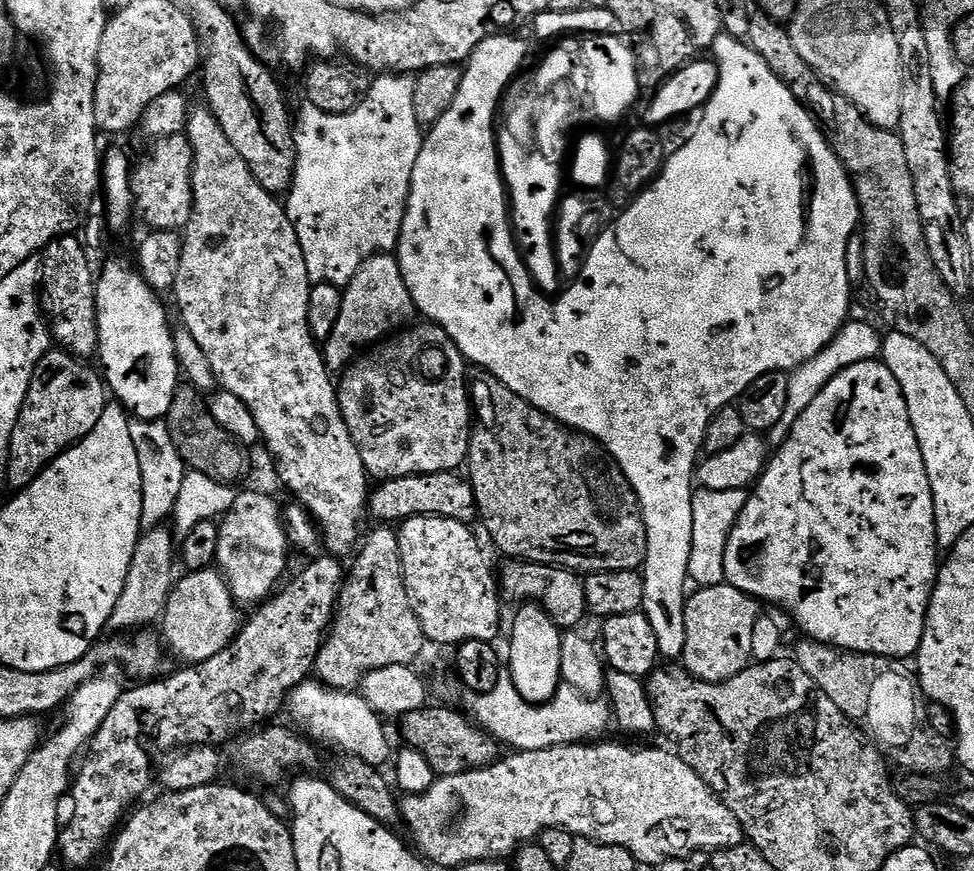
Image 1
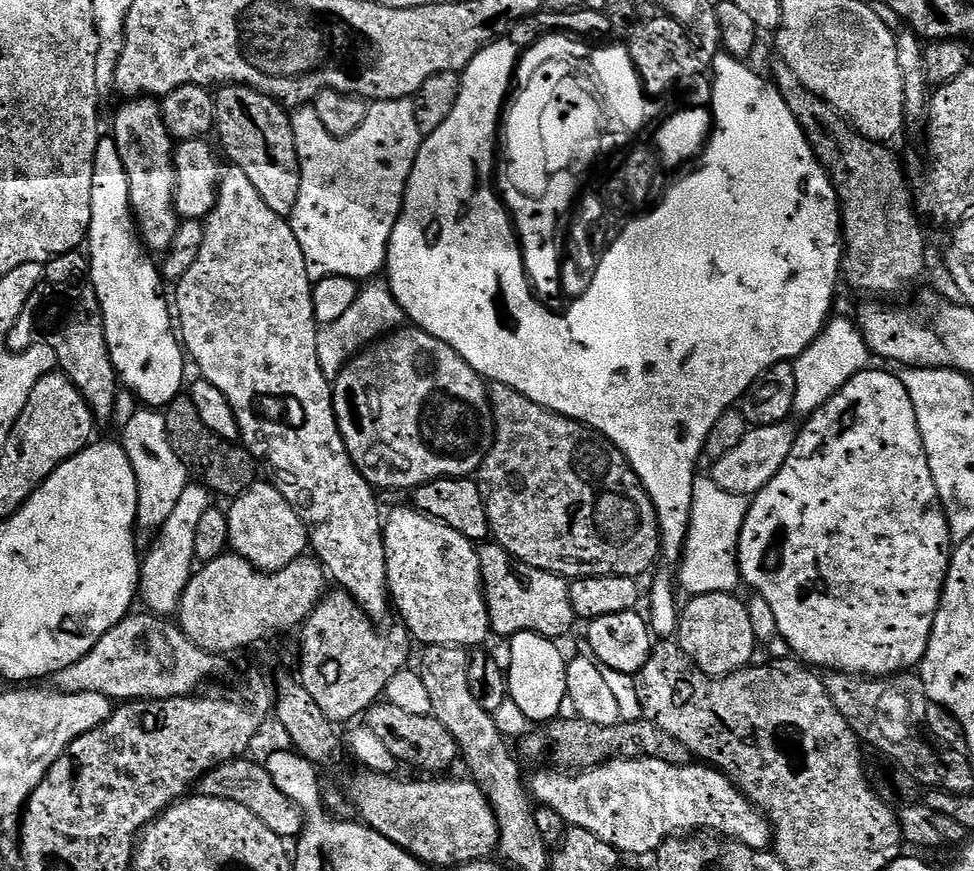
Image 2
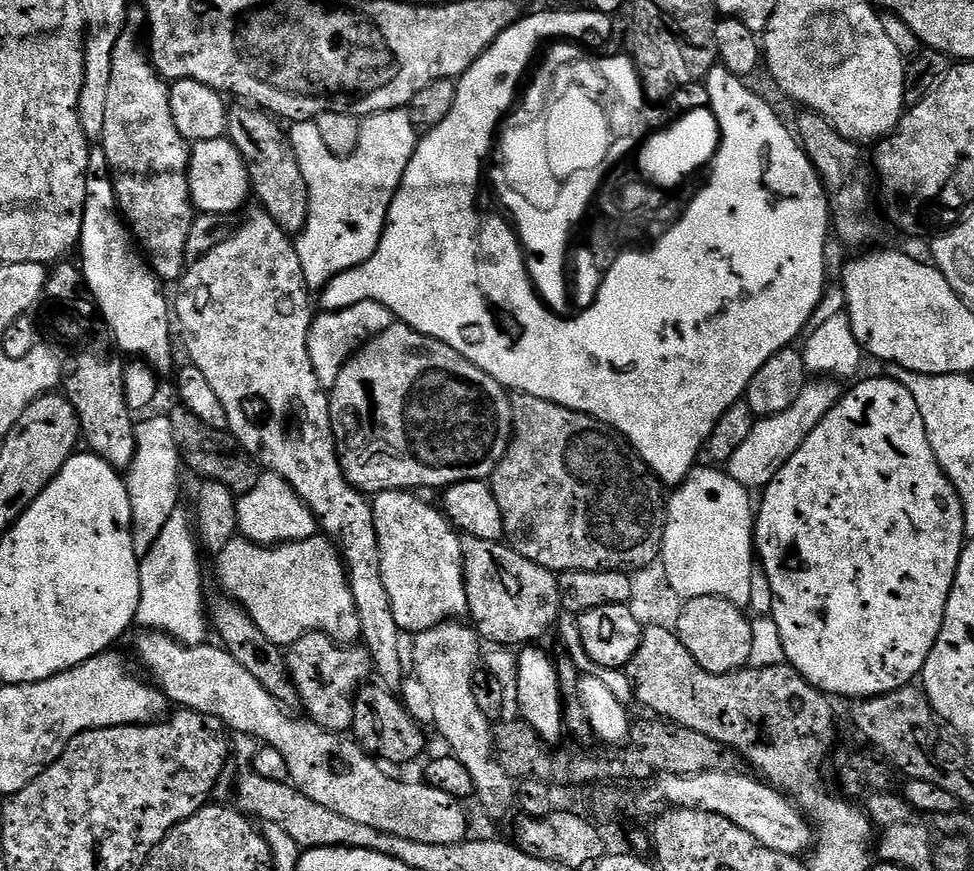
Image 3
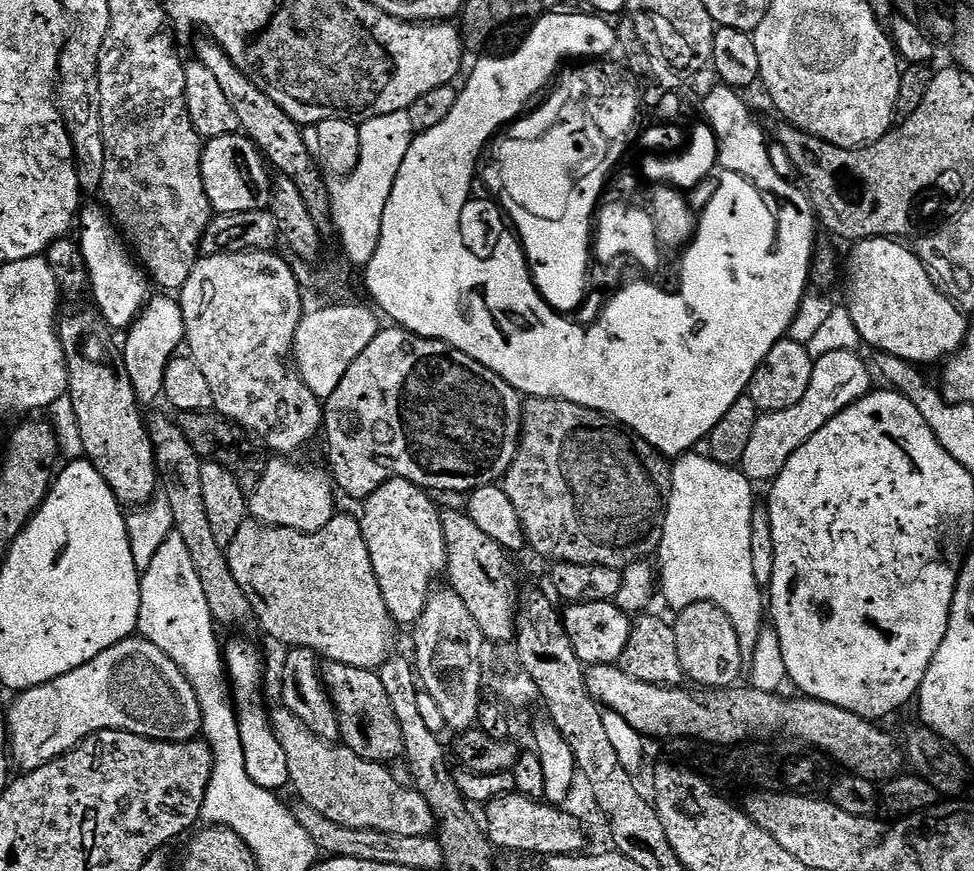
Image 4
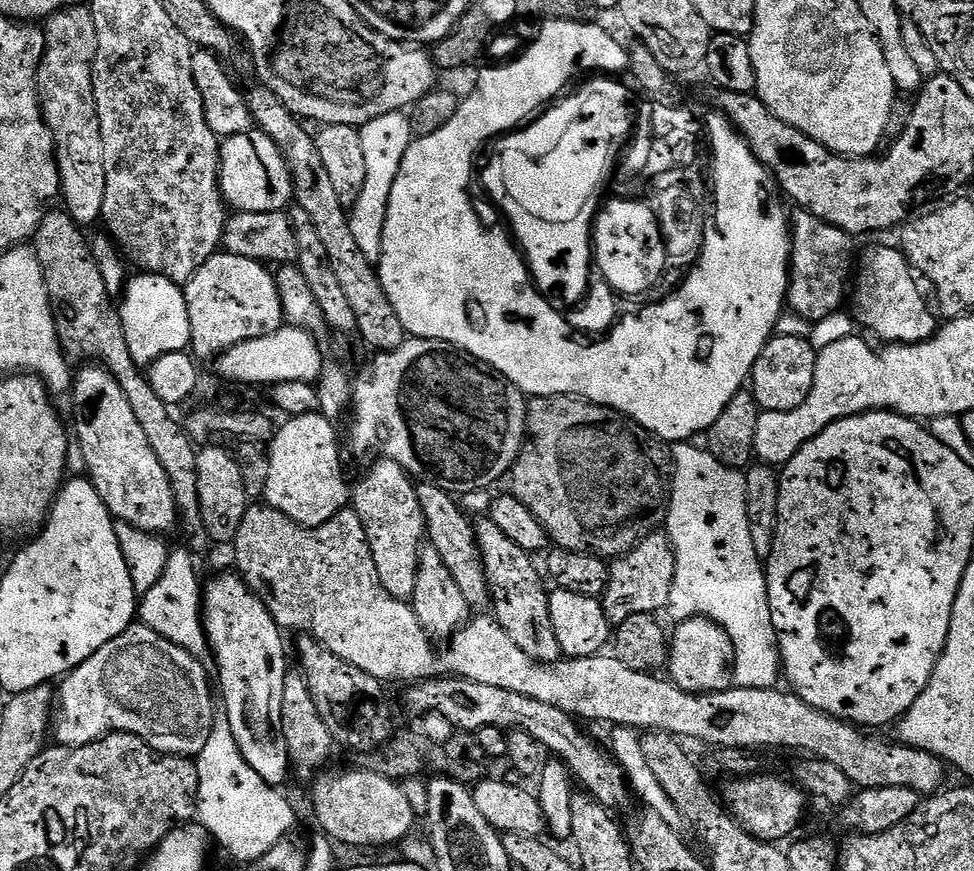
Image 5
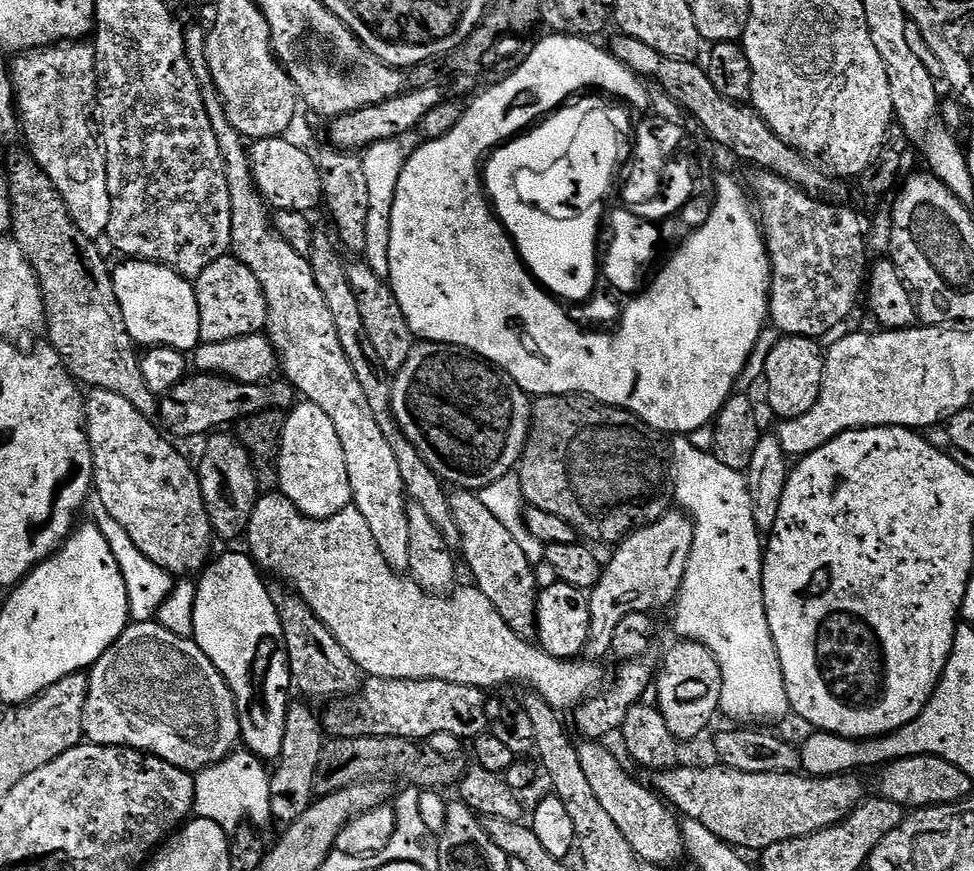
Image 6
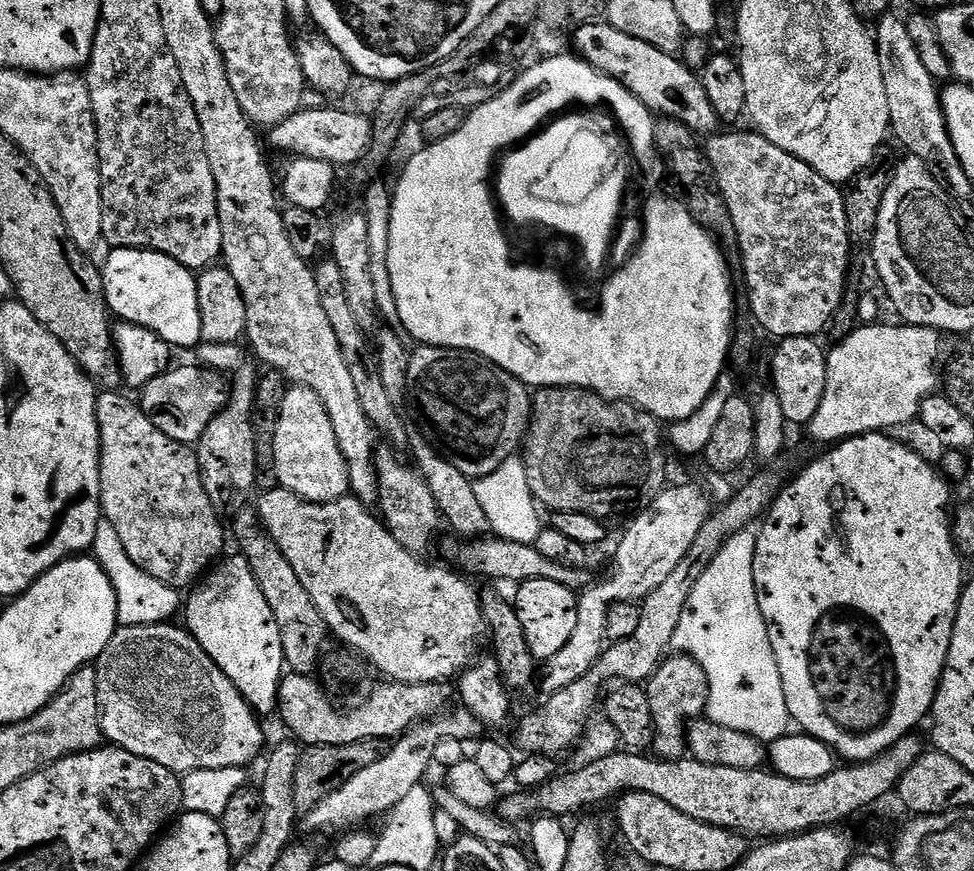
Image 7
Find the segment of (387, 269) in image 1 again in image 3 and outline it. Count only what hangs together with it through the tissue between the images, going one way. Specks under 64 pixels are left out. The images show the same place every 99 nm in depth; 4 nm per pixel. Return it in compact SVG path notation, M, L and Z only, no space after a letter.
M369 300L358 302L341 312L321 311L313 319L307 338L307 350L319 384L326 390L336 385L338 374L344 369L346 361L374 337L382 334L382 330L386 330L393 322L392 312L386 310L386 306Z

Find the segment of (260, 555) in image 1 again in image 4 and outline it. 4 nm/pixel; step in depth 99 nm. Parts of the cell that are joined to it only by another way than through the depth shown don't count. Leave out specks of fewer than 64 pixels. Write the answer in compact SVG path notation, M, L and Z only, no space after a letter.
M272 458L265 463L258 486L248 496L251 519L271 528L289 528L299 532L317 532L337 515L336 496L332 477L323 467L303 468L291 464L288 458Z

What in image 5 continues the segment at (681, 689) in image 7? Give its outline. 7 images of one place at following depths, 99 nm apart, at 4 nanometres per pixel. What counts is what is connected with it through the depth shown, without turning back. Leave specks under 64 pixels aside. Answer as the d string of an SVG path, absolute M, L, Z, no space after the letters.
M706 616L681 620L675 627L670 632L670 651L666 665L667 675L672 683L682 690L697 694L724 692L733 687L732 666L736 663L736 655L726 630Z

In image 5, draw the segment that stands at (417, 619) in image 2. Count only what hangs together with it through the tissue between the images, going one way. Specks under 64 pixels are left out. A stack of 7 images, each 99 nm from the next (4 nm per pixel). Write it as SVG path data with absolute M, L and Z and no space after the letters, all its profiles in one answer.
M383 458L377 461L357 484L355 481L350 492L350 504L366 530L370 554L374 554L374 566L382 586L386 586L394 598L411 601L414 581L418 578L420 550L426 544L422 506L418 506L413 477L398 466L398 462Z

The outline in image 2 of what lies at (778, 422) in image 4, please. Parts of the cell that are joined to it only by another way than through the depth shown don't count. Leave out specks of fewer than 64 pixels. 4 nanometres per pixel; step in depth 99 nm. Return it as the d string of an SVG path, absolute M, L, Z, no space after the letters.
M783 422L749 427L742 442L738 442L738 446L730 450L730 454L722 454L722 458L714 461L710 479L722 490L745 498L751 498L761 492L770 482L770 478L774 478L774 474L782 470L786 458L790 458L790 450L798 435L797 429L792 429L790 425L791 423Z

